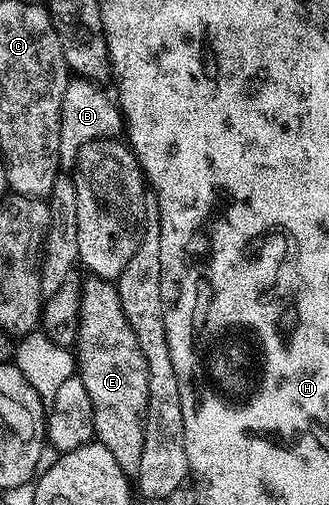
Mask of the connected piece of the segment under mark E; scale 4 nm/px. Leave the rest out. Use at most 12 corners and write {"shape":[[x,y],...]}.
{"shape":[[83,283],[74,353],[95,441],[139,475],[148,369],[115,285]]}

